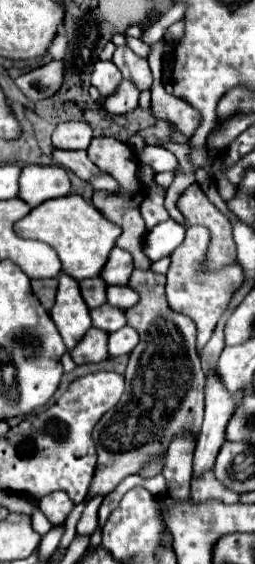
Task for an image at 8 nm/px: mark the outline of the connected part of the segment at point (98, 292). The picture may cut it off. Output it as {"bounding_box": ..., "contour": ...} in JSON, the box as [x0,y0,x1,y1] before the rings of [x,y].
{"bounding_box":[79,277,107,309],"contour":[[[99,277],[81,279],[79,287],[81,287],[81,295],[83,295],[83,301],[87,303],[87,307],[93,309],[93,307],[99,307],[107,301],[107,297],[105,297],[107,283],[103,283],[103,279],[99,279]]]}

